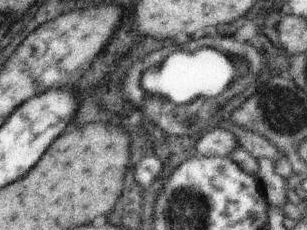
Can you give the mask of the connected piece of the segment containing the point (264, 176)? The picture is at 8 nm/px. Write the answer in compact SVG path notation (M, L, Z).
M267 158L258 159L259 172L255 179L259 182L259 187L266 195L271 207L284 210L288 201L289 189L286 180L275 173L275 164Z

